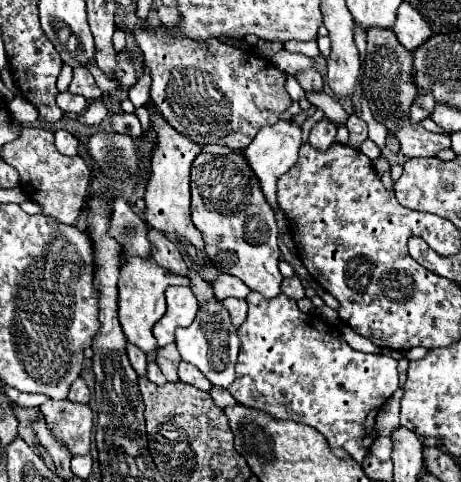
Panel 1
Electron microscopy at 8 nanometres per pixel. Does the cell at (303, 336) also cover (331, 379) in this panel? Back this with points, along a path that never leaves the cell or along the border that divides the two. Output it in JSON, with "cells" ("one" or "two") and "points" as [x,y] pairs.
{"cells":"one","points":[[323,362]]}

